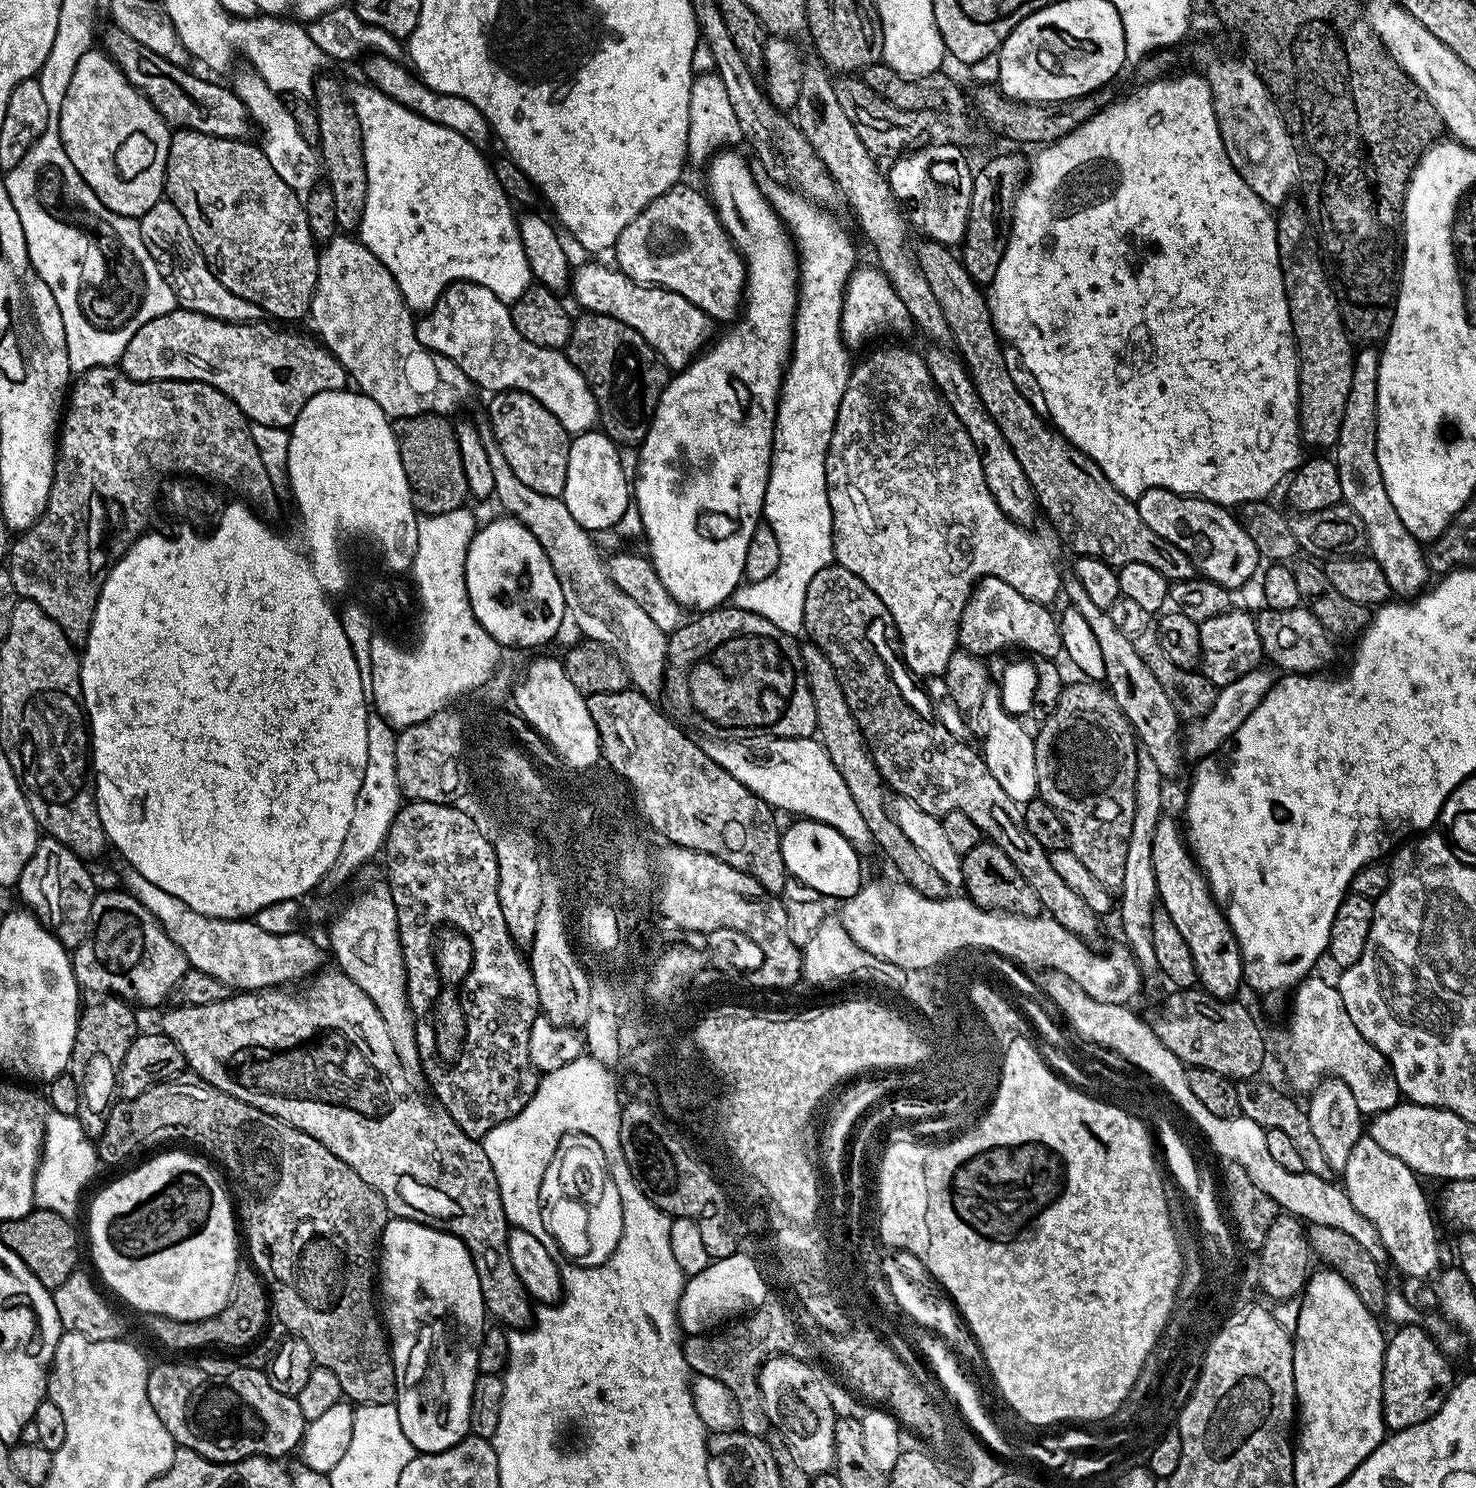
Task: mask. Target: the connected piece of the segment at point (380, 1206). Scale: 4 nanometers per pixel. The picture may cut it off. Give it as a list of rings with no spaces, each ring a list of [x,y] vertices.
[[[169,1082],[167,1084],[156,1084],[150,1090],[146,1090],[142,1094],[138,1094],[138,1098],[130,1098],[129,1100],[125,1100],[123,1098],[117,1099],[115,1103],[113,1103],[110,1108],[110,1118],[106,1122],[106,1126],[104,1127],[104,1133],[98,1137],[98,1160],[101,1165],[104,1164],[120,1164],[123,1160],[128,1160],[131,1158],[135,1152],[144,1152],[147,1153],[149,1150],[159,1149],[161,1146],[159,1144],[164,1144],[167,1140],[185,1140],[188,1144],[197,1144],[200,1148],[205,1148],[206,1151],[209,1152],[207,1155],[211,1157],[213,1161],[217,1160],[218,1163],[221,1164],[222,1167],[228,1171],[228,1176],[233,1180],[231,1191],[234,1193],[234,1204],[238,1209],[238,1220],[242,1225],[242,1236],[248,1239],[248,1252],[252,1257],[250,1257],[251,1263],[254,1265],[257,1272],[260,1273],[269,1293],[270,1293],[270,1308],[274,1313],[275,1319],[284,1327],[285,1333],[291,1334],[295,1339],[301,1340],[302,1342],[306,1342],[306,1346],[310,1346],[310,1350],[312,1351],[312,1359],[315,1361],[317,1365],[321,1368],[325,1368],[326,1370],[330,1370],[332,1373],[336,1375],[338,1378],[338,1386],[342,1386],[342,1390],[344,1391],[344,1396],[347,1397],[349,1401],[353,1405],[359,1406],[362,1404],[390,1404],[393,1403],[396,1399],[396,1367],[394,1366],[394,1362],[392,1361],[392,1353],[390,1351],[390,1340],[386,1335],[385,1325],[382,1323],[381,1313],[378,1311],[378,1304],[372,1301],[372,1292],[374,1296],[374,1273],[378,1268],[378,1245],[380,1243],[380,1235],[384,1233],[384,1227],[388,1224],[390,1219],[390,1213],[388,1211],[388,1207],[386,1206],[386,1202],[376,1193],[374,1189],[369,1186],[366,1182],[362,1182],[362,1178],[358,1178],[358,1174],[354,1174],[354,1170],[350,1170],[350,1166],[346,1166],[346,1162],[342,1162],[342,1158],[338,1158],[334,1154],[330,1154],[330,1150],[326,1150],[326,1146],[322,1146],[322,1142],[318,1142],[314,1138],[310,1138],[310,1134],[306,1134],[305,1132],[300,1132],[294,1126],[290,1126],[286,1122],[282,1122],[276,1116],[271,1116],[270,1114],[266,1114],[262,1110],[258,1110],[258,1106],[250,1106],[250,1102],[242,1102],[238,1098],[234,1098],[230,1094],[226,1094],[222,1090],[218,1090],[214,1086],[210,1086],[209,1084],[205,1084],[203,1082],[192,1082],[196,1084],[180,1084],[181,1082]]]

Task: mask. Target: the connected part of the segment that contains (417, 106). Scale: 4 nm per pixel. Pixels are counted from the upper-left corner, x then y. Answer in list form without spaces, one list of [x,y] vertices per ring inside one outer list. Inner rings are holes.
[[[382,55],[368,56],[364,61],[364,74],[373,87],[385,93],[388,97],[394,98],[400,105],[414,110],[419,116],[428,121],[437,122],[440,126],[454,130],[462,134],[470,143],[479,149],[485,149],[486,144],[492,140],[492,131],[488,120],[481,111],[472,103],[457,95],[446,95],[435,92],[432,88],[425,86],[422,80],[418,79],[409,69],[397,60],[388,59]]]

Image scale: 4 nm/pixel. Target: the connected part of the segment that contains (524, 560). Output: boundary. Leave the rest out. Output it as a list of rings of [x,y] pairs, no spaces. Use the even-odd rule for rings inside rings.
[[[514,518],[492,520],[477,531],[469,544],[465,560],[465,584],[468,587],[469,604],[473,617],[482,630],[503,646],[508,648],[536,648],[548,644],[560,632],[560,623],[566,620],[564,599],[560,596],[558,578],[542,550],[538,538],[526,530]]]

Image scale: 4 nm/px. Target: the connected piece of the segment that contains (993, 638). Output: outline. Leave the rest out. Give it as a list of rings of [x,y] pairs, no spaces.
[[[986,576],[983,580],[980,581],[979,584],[976,585],[975,588],[972,589],[972,597],[968,600],[968,605],[964,607],[964,613],[962,614],[962,618],[960,619],[960,638],[958,641],[959,647],[961,649],[964,648],[966,651],[969,652],[969,657],[972,658],[984,658],[980,656],[992,656],[995,652],[1000,652],[1003,648],[1025,648],[1028,652],[1033,652],[1033,657],[1036,658],[1056,658],[1061,655],[1062,652],[1062,641],[1060,638],[1060,626],[1057,620],[1057,617],[1054,615],[1052,616],[1053,609],[1051,607],[1039,604],[1038,602],[1034,602],[1030,598],[1026,598],[1022,594],[1018,594],[1018,590],[1014,590],[1014,586],[1010,586],[1006,582],[1002,582],[998,578],[994,578],[993,576]]]

